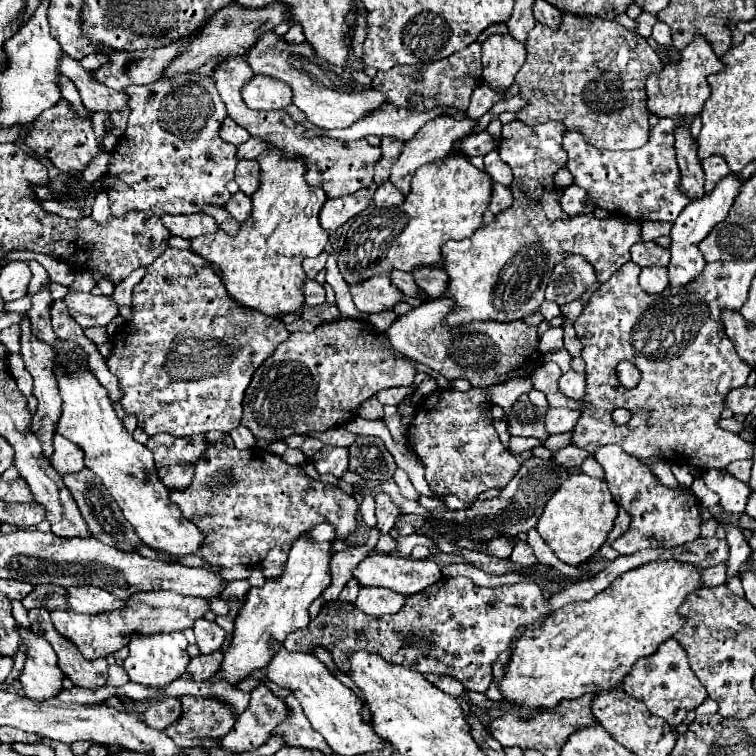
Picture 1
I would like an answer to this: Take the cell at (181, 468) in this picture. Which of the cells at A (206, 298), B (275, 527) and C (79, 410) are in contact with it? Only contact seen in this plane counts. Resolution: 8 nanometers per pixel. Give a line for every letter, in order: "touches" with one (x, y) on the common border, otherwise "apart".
A: touches (175, 436)
B: touches (194, 471)
C: touches (155, 470)

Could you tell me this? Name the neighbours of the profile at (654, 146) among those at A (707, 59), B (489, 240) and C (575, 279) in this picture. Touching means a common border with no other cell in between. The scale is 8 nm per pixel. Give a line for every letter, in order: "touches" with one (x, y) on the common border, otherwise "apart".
A: touches (670, 118)
B: touches (564, 148)
C: apart

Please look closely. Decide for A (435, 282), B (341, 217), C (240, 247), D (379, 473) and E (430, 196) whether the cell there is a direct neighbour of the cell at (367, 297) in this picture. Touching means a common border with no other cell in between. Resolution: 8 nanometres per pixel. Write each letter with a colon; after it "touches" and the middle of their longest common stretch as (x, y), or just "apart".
A: apart
B: apart
C: apart
D: apart
E: touches (369, 278)

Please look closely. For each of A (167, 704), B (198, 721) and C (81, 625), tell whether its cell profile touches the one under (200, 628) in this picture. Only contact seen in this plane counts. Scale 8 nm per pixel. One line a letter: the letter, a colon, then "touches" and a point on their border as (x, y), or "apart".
A: apart
B: apart
C: touches (195, 620)

